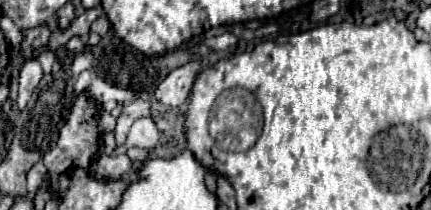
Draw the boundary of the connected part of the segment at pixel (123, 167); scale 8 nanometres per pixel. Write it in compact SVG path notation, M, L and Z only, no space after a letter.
M126 153L120 155L102 155L94 165L92 171L98 179L120 179L132 171L132 159Z

